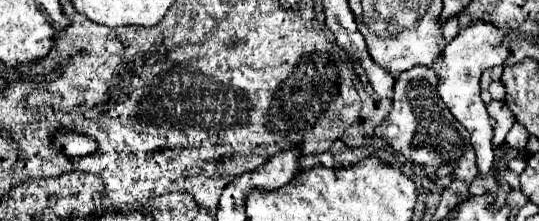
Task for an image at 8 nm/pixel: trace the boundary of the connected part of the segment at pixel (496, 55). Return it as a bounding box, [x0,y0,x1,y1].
[438,22,510,176]

